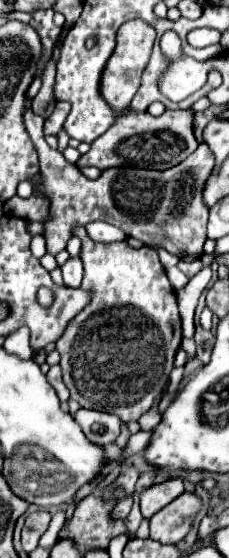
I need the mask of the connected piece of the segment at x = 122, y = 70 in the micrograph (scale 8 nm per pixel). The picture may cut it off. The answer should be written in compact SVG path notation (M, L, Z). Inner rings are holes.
M132 19L120 27L120 33L116 37L116 51L112 53L112 59L108 59L108 67L104 69L104 81L102 81L104 99L110 103L110 107L124 109L136 95L136 91L140 87L140 77L142 77L146 63L150 59L150 53L152 53L154 39L156 39L154 27L140 19Z

